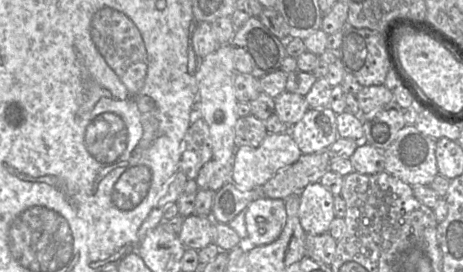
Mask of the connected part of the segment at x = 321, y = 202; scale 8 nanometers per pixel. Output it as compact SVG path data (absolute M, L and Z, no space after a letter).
M319 182L307 185L300 193L298 217L308 235L328 233L336 217L334 195Z

